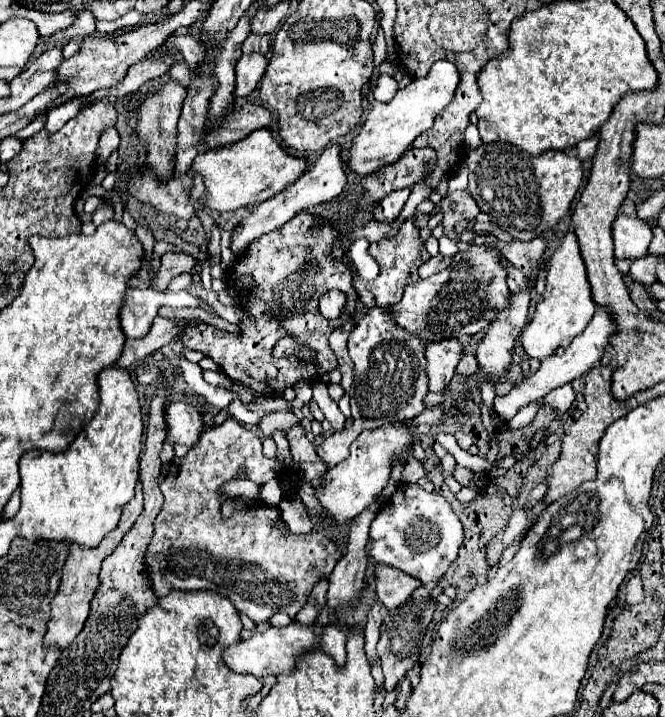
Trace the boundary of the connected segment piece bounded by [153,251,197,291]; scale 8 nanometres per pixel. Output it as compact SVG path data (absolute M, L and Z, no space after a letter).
M165 253L161 257L161 269L159 273L155 275L153 279L153 285L155 289L163 291L167 289L167 285L171 283L173 277L181 275L181 273L189 273L191 269L195 269L197 265L197 257L195 255L189 255L189 253Z

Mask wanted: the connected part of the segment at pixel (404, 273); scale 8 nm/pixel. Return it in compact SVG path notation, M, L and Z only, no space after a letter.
M409 217L407 221L403 221L399 233L391 239L381 239L381 243L371 243L369 247L369 255L379 263L379 275L373 279L373 281L365 281L357 269L355 269L355 263L351 261L349 255L343 257L343 263L353 271L353 287L355 291L359 293L359 299L361 303L371 309L371 307L391 307L393 303L399 303L401 301L401 295L405 291L407 285L415 283L419 277L417 277L417 269L419 265L423 263L421 261L421 251L425 249L425 241L421 239L419 235L419 229L413 227L413 219Z

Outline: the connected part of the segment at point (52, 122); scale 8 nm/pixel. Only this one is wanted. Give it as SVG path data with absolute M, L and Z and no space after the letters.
M85 97L67 99L65 103L49 109L47 111L47 125L45 125L45 129L47 131L57 131L63 123L67 123L69 119L73 119L83 109L83 101L85 101Z

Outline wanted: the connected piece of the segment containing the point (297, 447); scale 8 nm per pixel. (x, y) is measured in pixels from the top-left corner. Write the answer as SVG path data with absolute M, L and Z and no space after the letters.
M291 427L291 429L287 431L287 439L289 439L291 455L293 455L293 461L295 461L295 463L321 461L319 455L317 455L317 451L315 451L315 445L311 445L311 443L305 439L303 427Z

